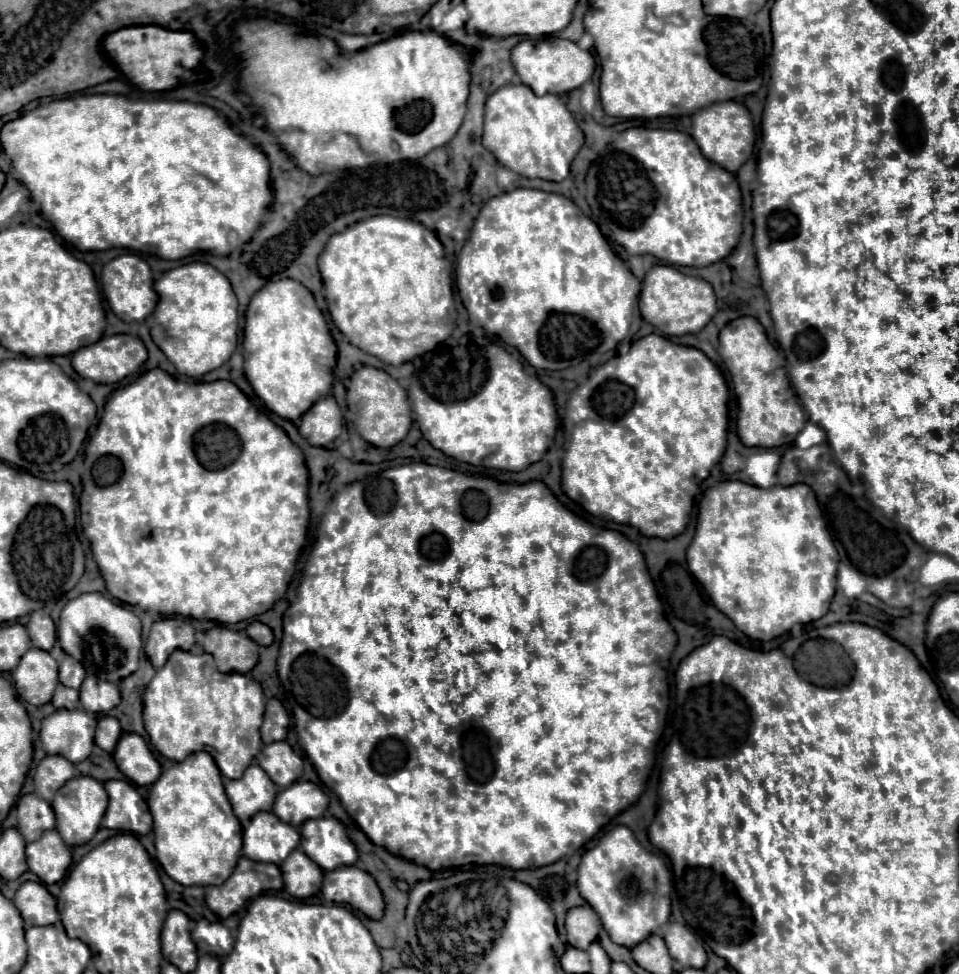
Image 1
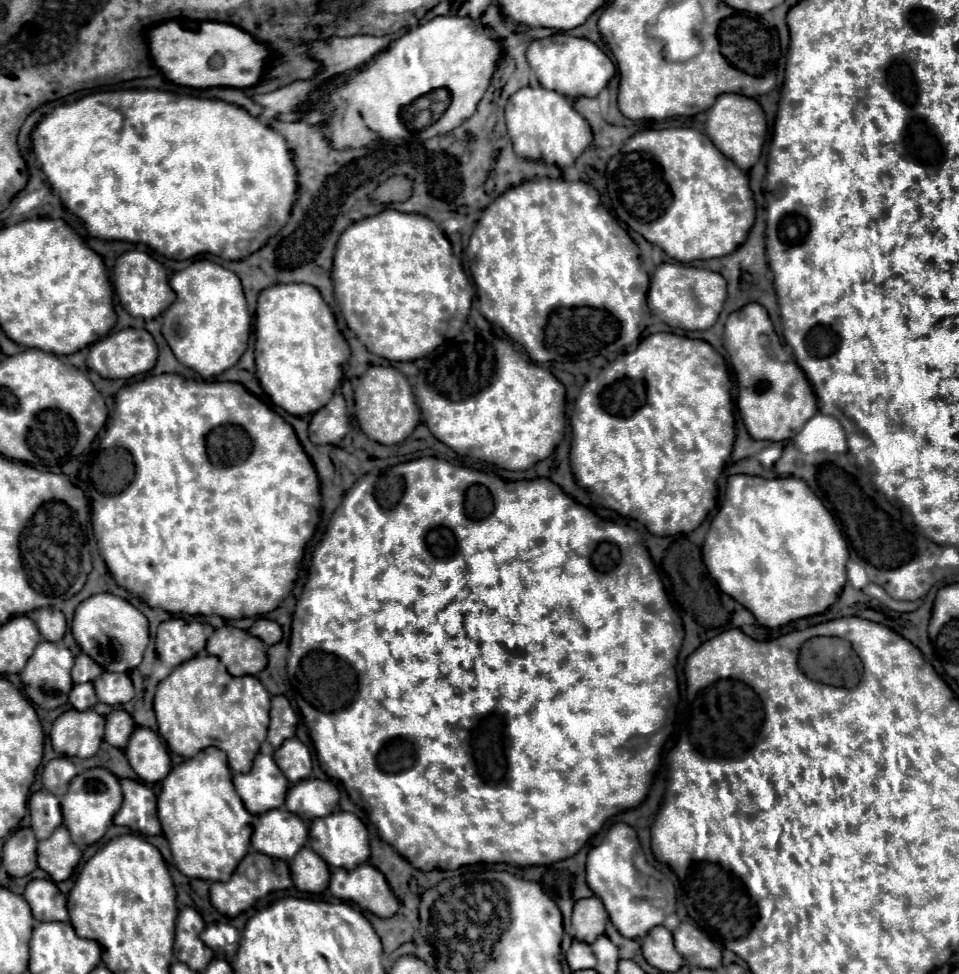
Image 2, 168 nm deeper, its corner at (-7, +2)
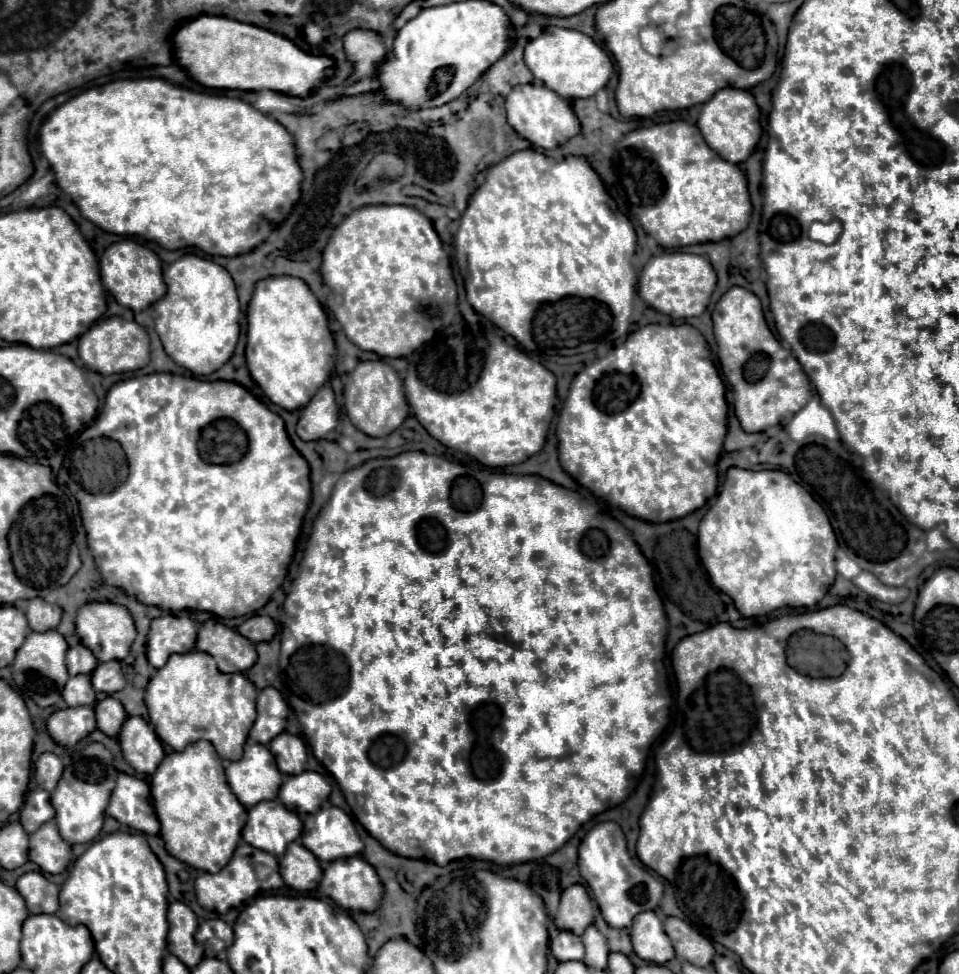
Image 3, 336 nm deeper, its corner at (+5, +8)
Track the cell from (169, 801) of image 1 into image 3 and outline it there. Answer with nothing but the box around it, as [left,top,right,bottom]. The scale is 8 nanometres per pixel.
[152,740,246,872]

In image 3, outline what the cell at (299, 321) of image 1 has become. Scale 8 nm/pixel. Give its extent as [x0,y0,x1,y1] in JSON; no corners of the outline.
[246,276,334,410]

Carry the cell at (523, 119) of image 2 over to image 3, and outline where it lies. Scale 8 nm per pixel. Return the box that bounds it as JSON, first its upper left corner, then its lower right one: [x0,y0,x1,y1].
[506,82,580,150]

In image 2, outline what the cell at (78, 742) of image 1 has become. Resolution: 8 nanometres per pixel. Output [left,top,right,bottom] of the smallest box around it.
[50,710,104,758]

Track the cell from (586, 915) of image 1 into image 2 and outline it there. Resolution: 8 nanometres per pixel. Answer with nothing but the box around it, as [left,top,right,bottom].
[572,896,608,944]

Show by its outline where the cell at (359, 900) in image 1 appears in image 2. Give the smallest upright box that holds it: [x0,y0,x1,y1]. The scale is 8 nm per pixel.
[330,864,398,918]

